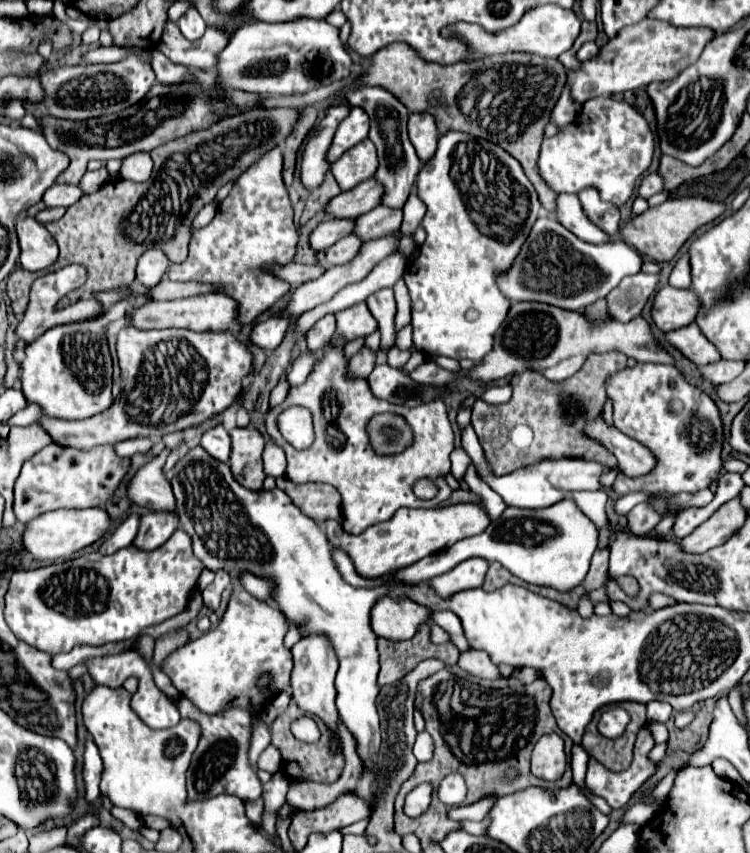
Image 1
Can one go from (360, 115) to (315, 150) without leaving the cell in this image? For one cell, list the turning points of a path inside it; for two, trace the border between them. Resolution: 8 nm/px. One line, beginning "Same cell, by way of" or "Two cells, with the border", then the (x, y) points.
Two cells, with the border (331, 164), (326, 161), (326, 155), (332, 144), (336, 129), (349, 115), (350, 107)

